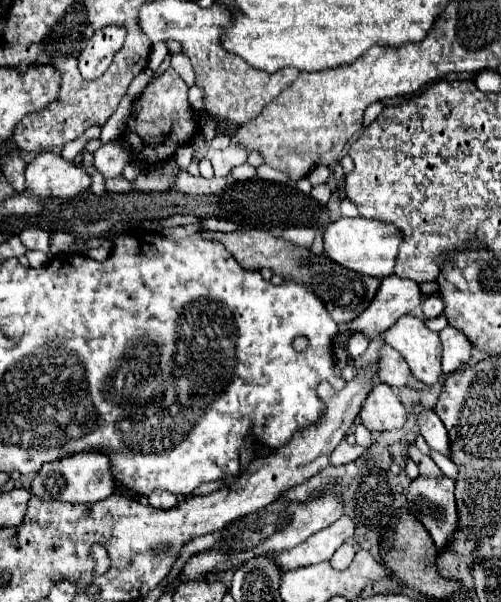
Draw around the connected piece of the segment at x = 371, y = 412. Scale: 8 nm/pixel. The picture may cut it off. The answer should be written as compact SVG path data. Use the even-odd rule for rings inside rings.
M375 384L367 394L367 400L361 408L361 422L371 432L395 430L405 424L405 410L399 402L399 396L389 384Z

